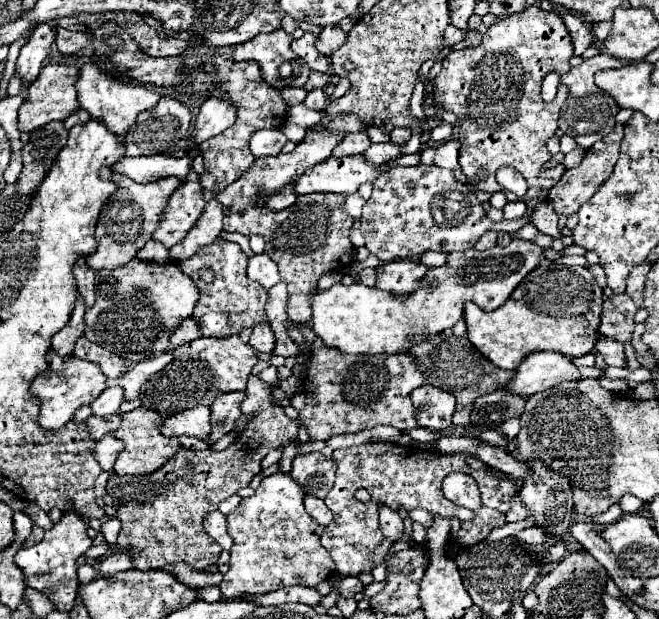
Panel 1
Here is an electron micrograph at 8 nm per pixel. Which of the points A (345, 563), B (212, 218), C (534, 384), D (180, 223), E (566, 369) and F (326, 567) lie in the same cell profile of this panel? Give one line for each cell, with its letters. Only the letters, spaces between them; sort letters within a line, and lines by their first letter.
A
B
C E
D
F

